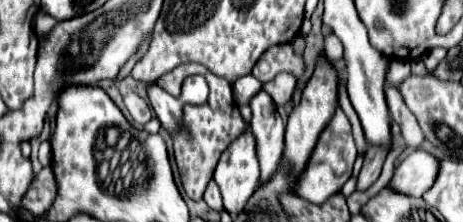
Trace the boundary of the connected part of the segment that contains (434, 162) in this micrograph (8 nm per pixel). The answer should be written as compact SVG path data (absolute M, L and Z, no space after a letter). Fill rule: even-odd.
M417 148L395 168L395 174L389 184L401 194L419 198L431 188L431 184L435 184L437 174L439 160L433 154Z

